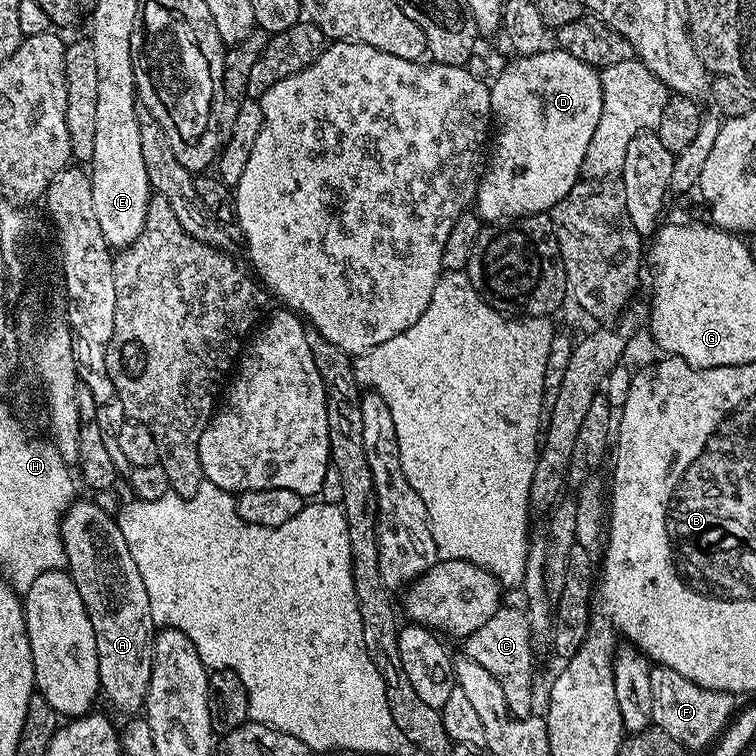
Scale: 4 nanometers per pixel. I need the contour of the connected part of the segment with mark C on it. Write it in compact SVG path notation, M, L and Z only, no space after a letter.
M500 607L494 614L494 618L489 618L483 626L478 626L478 630L474 630L474 634L466 637L463 644L463 651L470 658L474 658L474 662L478 662L478 666L482 666L484 669L490 670L490 674L494 674L494 678L500 683L506 694L509 705L527 705L529 703L530 693L534 687L534 681L532 681L534 645L528 613L523 607Z

